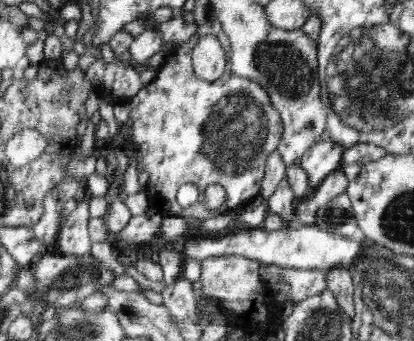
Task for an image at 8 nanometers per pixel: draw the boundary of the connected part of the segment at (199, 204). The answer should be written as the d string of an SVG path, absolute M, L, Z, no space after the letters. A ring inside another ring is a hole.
M209 19L188 41L177 45L171 58L158 67L155 78L144 89L127 100L132 108L132 137L140 145L144 171L150 174L144 190L148 207L162 217L204 220L248 205L252 198L260 197L266 161L281 139L280 115L260 84L236 76L230 67L216 81L196 76L191 53L200 37L210 34L220 40L228 60L230 40L220 22ZM188 183L198 185L200 199L183 208L176 201L176 191ZM211 184L222 185L225 191L224 203L215 210L209 210L202 201L204 189Z

